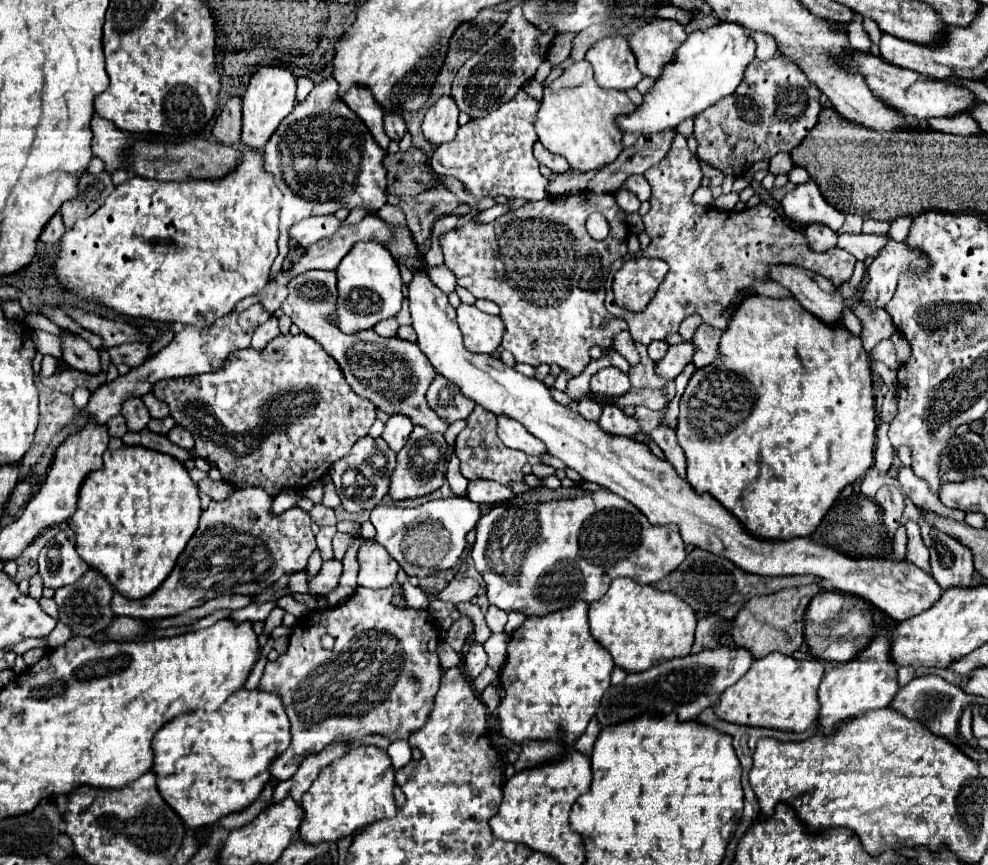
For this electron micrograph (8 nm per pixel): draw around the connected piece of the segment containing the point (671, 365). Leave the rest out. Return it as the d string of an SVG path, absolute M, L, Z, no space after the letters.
M689 341L679 343L679 345L671 345L667 355L659 363L655 363L655 373L661 375L665 381L675 379L683 371L683 367L687 363L691 363L691 353L693 353L693 349L691 349Z

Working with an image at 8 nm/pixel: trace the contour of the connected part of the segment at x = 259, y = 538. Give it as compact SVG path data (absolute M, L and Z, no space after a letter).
M255 487L237 489L225 501L211 501L201 513L199 529L189 539L161 587L143 599L127 599L113 591L111 611L125 617L157 621L185 613L187 609L199 607L207 599L219 595L259 595L281 575L305 569L309 555L315 551L315 535L311 531L309 513L293 507L281 515L275 515L271 505L273 497Z

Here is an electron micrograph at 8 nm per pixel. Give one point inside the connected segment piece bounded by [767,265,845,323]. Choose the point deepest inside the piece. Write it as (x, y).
(815, 293)

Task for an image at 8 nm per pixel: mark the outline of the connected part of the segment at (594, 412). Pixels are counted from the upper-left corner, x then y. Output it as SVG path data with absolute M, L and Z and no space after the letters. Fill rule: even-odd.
M581 401L579 403L579 413L583 417L587 417L589 421L599 421L601 417L601 405L595 401Z

